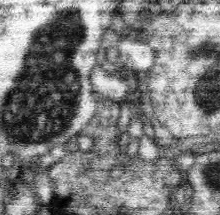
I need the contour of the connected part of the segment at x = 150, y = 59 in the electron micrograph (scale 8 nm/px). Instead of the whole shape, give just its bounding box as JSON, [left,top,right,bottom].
[117,38,156,75]

